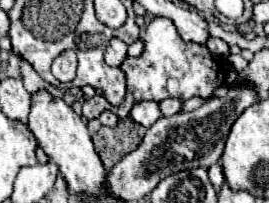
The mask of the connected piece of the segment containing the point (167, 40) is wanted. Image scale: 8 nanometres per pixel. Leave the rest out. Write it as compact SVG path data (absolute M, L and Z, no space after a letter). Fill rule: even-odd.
M158 16L154 18L148 28L146 34L142 38L144 42L144 50L138 58L126 58L122 62L122 70L126 70L128 74L128 90L126 90L126 102L118 108L114 108L112 104L106 102L104 96L96 94L90 100L84 100L82 106L82 114L84 118L92 120L98 118L104 110L112 110L114 114L118 114L118 118L126 118L132 110L132 106L136 102L142 100L166 100L166 98L180 98L180 100L188 100L192 96L202 96L202 98L212 98L212 90L216 86L224 86L226 84L226 60L218 54L212 54L206 46L196 46L190 42L184 42L178 32L176 26L170 18ZM132 70L132 74L130 74ZM92 102L98 102L98 110L92 112Z

